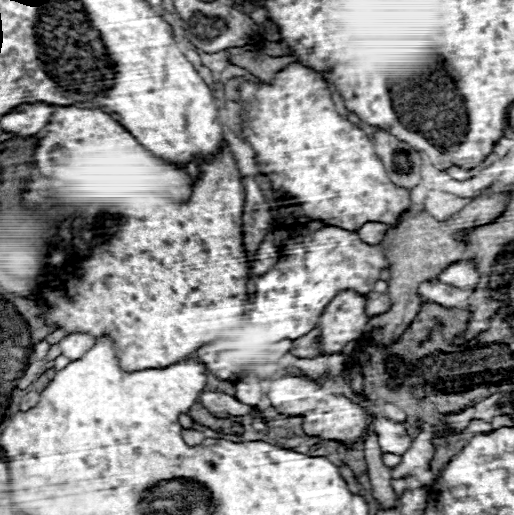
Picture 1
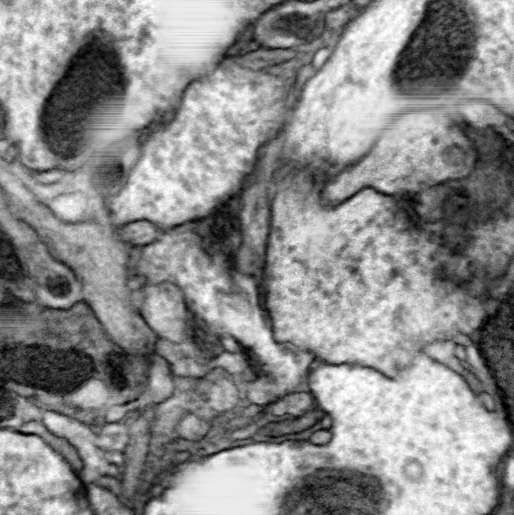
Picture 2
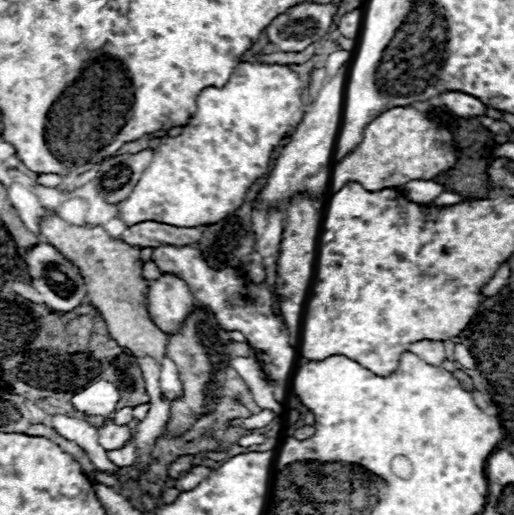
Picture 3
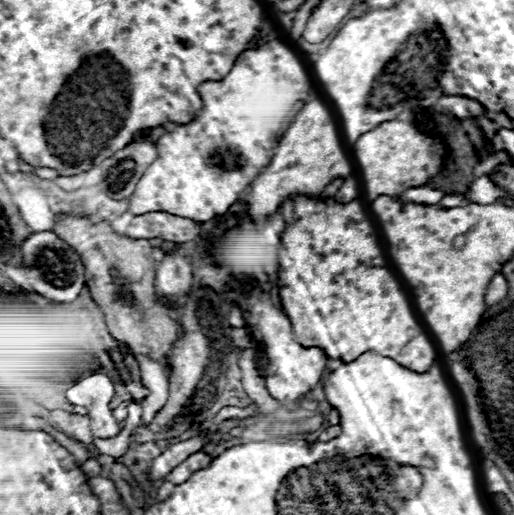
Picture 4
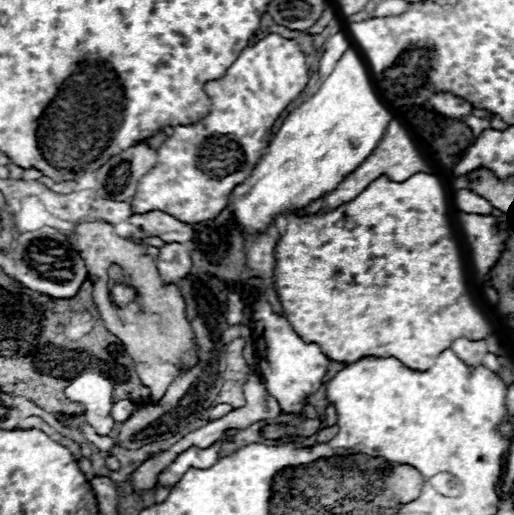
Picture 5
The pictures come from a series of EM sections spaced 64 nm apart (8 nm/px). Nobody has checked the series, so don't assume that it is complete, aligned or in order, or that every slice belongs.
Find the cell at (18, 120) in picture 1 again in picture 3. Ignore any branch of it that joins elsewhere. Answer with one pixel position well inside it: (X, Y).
(463, 105)

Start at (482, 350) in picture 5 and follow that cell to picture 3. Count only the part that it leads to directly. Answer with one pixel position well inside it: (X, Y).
(432, 351)

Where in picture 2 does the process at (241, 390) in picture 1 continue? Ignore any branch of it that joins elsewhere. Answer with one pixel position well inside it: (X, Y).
(257, 391)

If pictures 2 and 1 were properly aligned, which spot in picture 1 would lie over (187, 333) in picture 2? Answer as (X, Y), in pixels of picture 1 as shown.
(326, 333)

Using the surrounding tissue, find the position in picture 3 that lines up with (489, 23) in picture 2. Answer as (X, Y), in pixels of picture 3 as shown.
(473, 19)

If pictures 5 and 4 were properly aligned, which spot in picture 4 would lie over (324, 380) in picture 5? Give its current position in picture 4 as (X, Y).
(323, 382)

